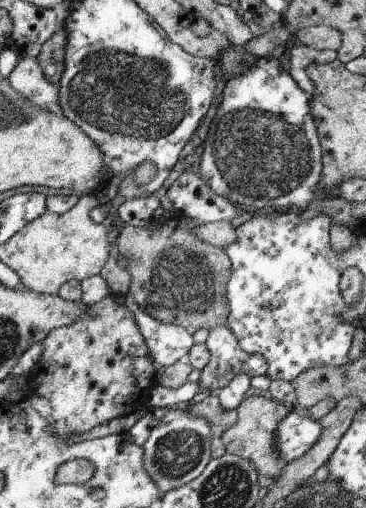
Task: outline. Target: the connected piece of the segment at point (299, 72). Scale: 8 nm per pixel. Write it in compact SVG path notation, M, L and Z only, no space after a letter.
M300 46L289 48L286 52L287 70L306 94L315 90L312 80L307 76L306 68L311 63L330 63L337 59L337 52L331 49L315 50L311 47Z

